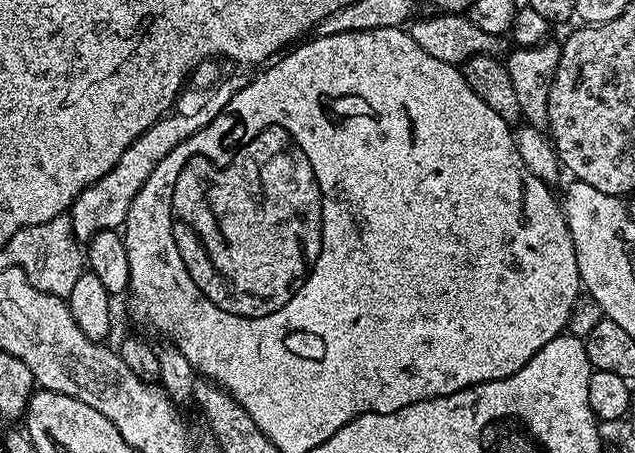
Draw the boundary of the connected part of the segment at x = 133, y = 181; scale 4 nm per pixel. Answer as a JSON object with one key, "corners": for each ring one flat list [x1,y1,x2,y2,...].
{"corners":[[226,78,215,86,204,87,203,90,183,89,178,99,174,101,172,112,164,115,156,124,152,124,152,128,148,128,148,132,144,132,132,145,124,148,124,156,116,160,112,172,100,176,100,180,96,180,88,188,84,188,84,192,80,192,80,196,68,211,74,237,79,240,88,240,101,230,118,230,125,223,128,208,136,192,144,188,144,180,152,176,156,164,160,164,160,160,164,160,164,156,168,156,172,148,176,148,184,140,191,138,196,132,200,132,200,128,212,124,212,120,220,116,228,100,232,100,232,96,240,92,243,84,243,79]]}

